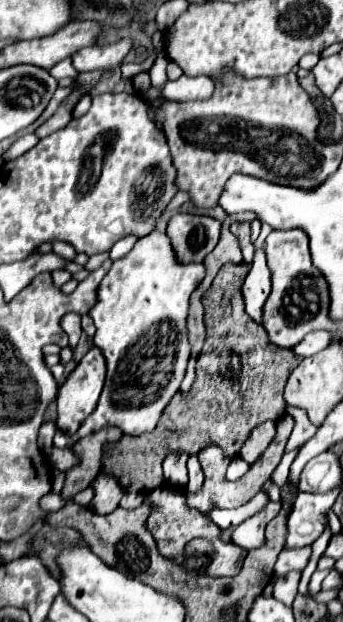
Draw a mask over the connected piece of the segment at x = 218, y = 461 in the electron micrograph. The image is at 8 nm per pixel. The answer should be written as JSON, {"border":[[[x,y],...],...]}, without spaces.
{"border":[[[283,415],[279,421],[277,421],[277,435],[275,439],[271,441],[271,445],[265,449],[265,453],[261,455],[261,459],[257,459],[251,469],[247,471],[245,477],[241,477],[239,481],[227,481],[226,471],[231,462],[231,459],[225,457],[225,453],[219,449],[219,447],[205,447],[199,451],[199,463],[201,463],[201,469],[203,469],[203,487],[197,491],[197,493],[185,493],[187,497],[187,503],[189,507],[201,511],[203,515],[209,515],[209,509],[211,505],[213,507],[219,507],[219,509],[233,509],[233,507],[239,507],[243,503],[247,503],[255,493],[259,493],[259,489],[263,487],[263,483],[271,477],[271,473],[275,471],[277,463],[281,461],[283,453],[285,453],[285,445],[287,445],[287,439],[293,431],[293,419],[289,415]]]}

